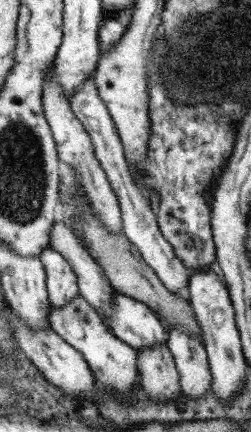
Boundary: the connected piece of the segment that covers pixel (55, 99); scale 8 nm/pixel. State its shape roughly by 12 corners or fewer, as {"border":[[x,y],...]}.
{"border":[[51,64],[42,107],[62,165],[76,171],[94,213],[122,232],[119,201]]}

